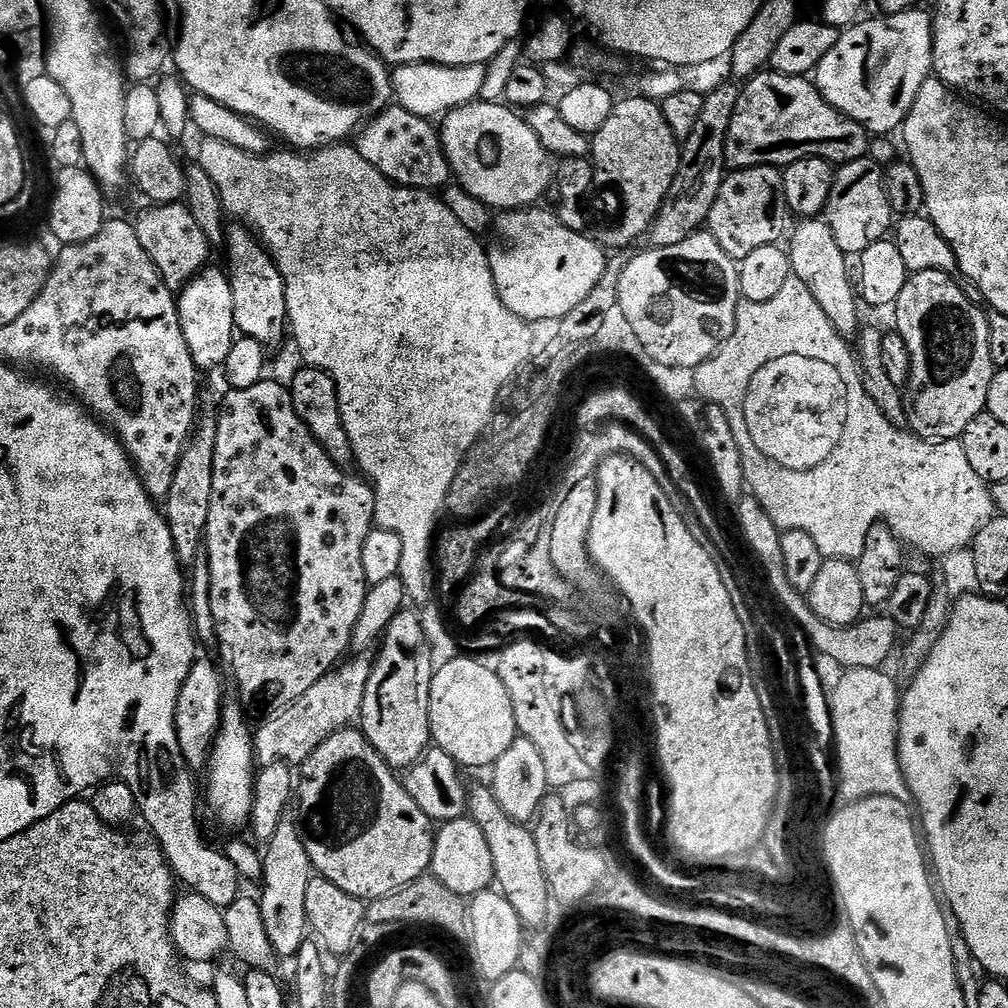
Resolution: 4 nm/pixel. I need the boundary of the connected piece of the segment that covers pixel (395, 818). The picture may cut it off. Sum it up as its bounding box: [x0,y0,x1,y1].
[294,726,434,902]

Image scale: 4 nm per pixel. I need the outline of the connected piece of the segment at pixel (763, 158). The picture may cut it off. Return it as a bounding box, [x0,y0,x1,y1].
[725,70,869,170]

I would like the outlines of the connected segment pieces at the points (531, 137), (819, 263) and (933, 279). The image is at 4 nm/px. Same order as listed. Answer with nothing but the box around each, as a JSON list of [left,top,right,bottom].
[[438,99,553,210],[788,218,860,339],[894,270,998,440]]

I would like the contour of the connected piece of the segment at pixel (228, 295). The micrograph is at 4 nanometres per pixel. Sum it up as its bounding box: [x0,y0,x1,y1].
[176,266,238,369]

